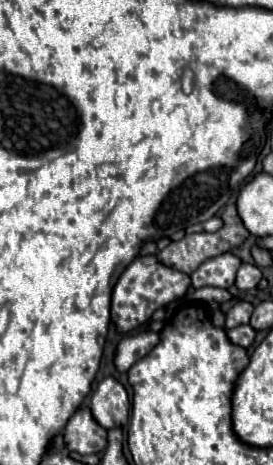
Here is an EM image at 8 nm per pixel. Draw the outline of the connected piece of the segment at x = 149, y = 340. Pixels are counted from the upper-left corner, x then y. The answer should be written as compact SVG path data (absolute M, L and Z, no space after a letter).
M153 331L123 337L121 343L117 345L117 355L115 355L117 369L129 371L129 367L139 359L143 359L159 341L161 341L161 333L153 333Z

